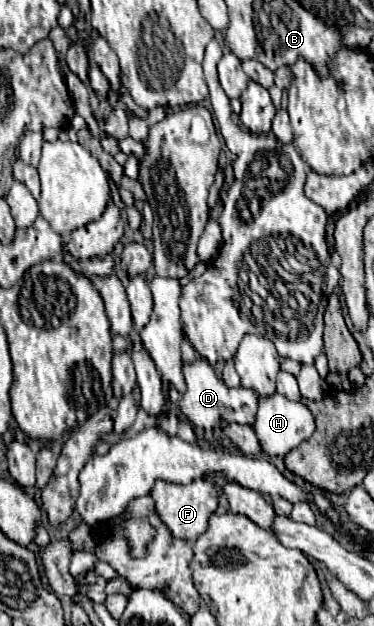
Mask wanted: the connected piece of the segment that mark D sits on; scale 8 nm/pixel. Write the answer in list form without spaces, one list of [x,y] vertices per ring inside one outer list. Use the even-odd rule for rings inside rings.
[[[196,358],[194,362],[182,362],[182,374],[186,380],[186,392],[178,392],[172,384],[168,384],[168,400],[196,426],[196,428],[220,428],[224,430],[228,424],[244,424],[254,426],[254,418],[258,412],[258,392],[252,388],[228,388],[224,380],[220,380],[214,368],[206,362],[206,358]]]

